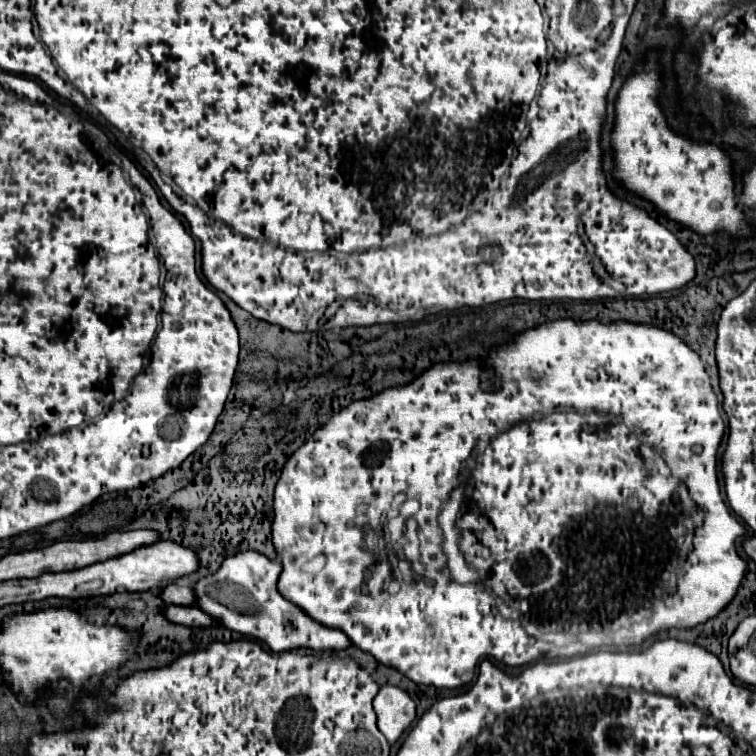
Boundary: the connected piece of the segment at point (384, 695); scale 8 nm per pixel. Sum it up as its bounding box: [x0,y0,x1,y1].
[374,684,416,744]

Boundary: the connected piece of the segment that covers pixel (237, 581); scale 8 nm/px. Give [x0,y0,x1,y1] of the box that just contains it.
[194,550,350,652]

